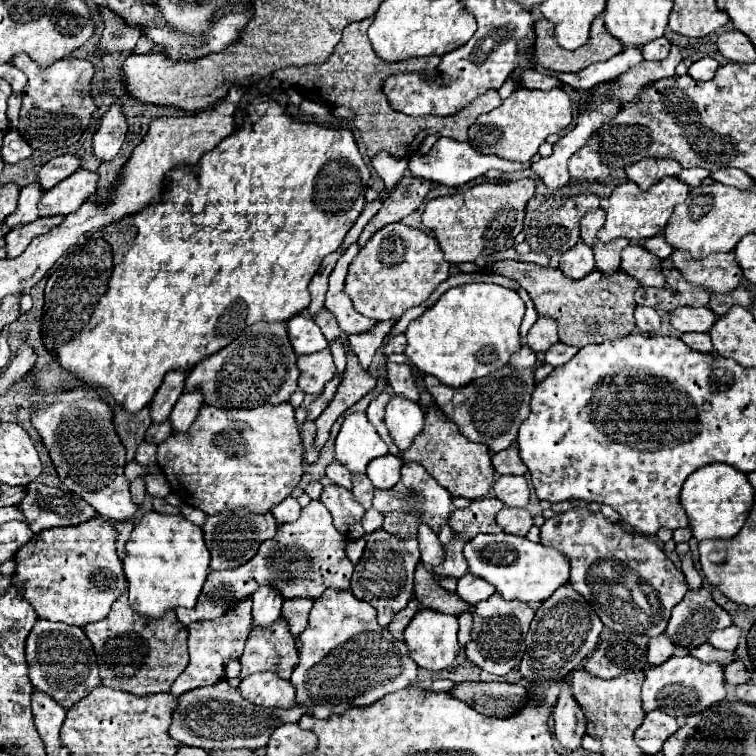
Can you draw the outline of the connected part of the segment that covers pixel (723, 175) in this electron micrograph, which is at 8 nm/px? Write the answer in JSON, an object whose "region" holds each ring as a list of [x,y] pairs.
{"region":[[[720,168],[716,172],[710,172],[710,178],[716,182],[722,182],[722,184],[736,186],[736,188],[750,188],[754,184],[754,180],[738,168]]]}

